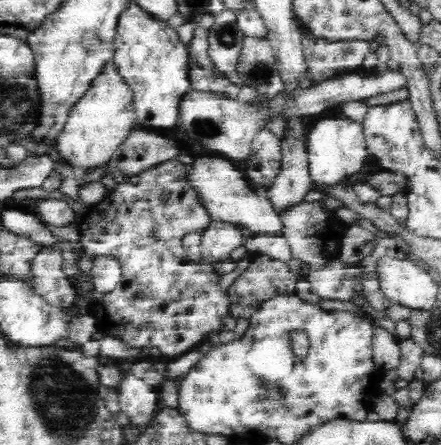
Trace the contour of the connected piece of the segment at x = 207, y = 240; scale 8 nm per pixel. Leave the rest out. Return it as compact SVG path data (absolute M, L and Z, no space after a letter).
M211 220L201 234L200 256L207 263L231 260L230 253L243 242L241 228L222 220Z

